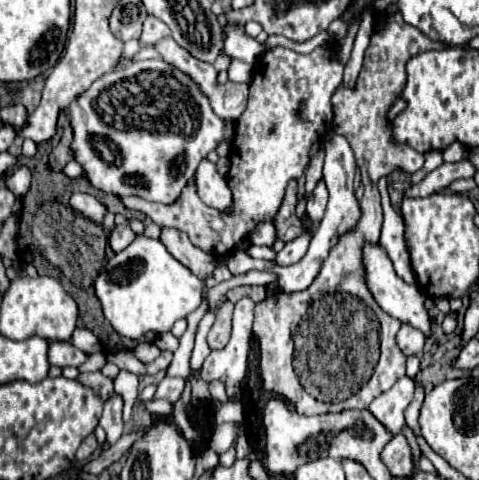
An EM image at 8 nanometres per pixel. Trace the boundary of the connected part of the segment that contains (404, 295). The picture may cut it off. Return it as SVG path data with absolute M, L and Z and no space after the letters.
M366 242L366 246L362 246L362 268L364 268L364 278L366 278L366 286L372 292L374 300L380 304L380 308L398 318L400 322L408 322L416 328L420 328L426 336L430 334L430 316L424 308L424 300L426 296L422 294L422 290L418 288L418 284L406 284L402 278L396 276L392 260L386 252L386 248L378 242L378 244L370 244Z

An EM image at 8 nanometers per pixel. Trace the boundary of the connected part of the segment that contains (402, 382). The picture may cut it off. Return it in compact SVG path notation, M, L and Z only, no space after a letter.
M408 376L400 378L388 392L380 394L368 410L390 430L390 434L400 434L404 426L404 410L414 396L414 380Z

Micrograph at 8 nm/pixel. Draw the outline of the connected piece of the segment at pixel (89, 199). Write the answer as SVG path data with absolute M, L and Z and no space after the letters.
M72 194L70 206L72 206L76 212L84 214L86 218L90 218L90 220L94 220L94 222L98 222L98 224L102 224L102 220L104 220L104 216L106 216L106 212L108 212L106 206L104 206L100 200L96 200L94 196L90 196L90 194Z

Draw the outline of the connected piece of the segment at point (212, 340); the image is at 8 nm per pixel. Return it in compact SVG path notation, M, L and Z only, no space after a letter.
M226 300L226 302L218 308L218 312L216 312L216 322L214 322L214 326L210 328L210 332L208 332L208 344L210 344L212 350L224 348L226 342L229 341L233 311L234 304L229 300Z

